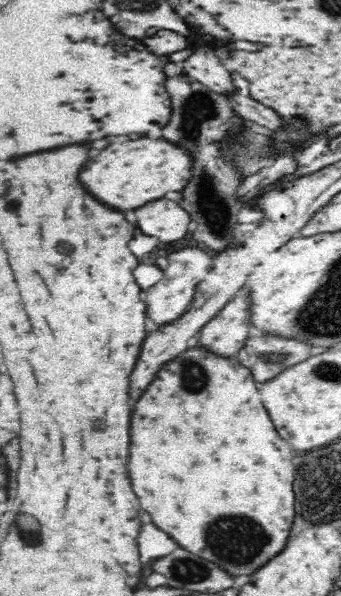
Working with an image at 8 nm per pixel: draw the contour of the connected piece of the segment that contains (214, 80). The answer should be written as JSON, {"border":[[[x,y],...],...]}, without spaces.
{"border":[[[201,45],[182,61],[186,80],[201,82],[207,88],[225,96],[234,90],[231,72],[209,46]]]}

